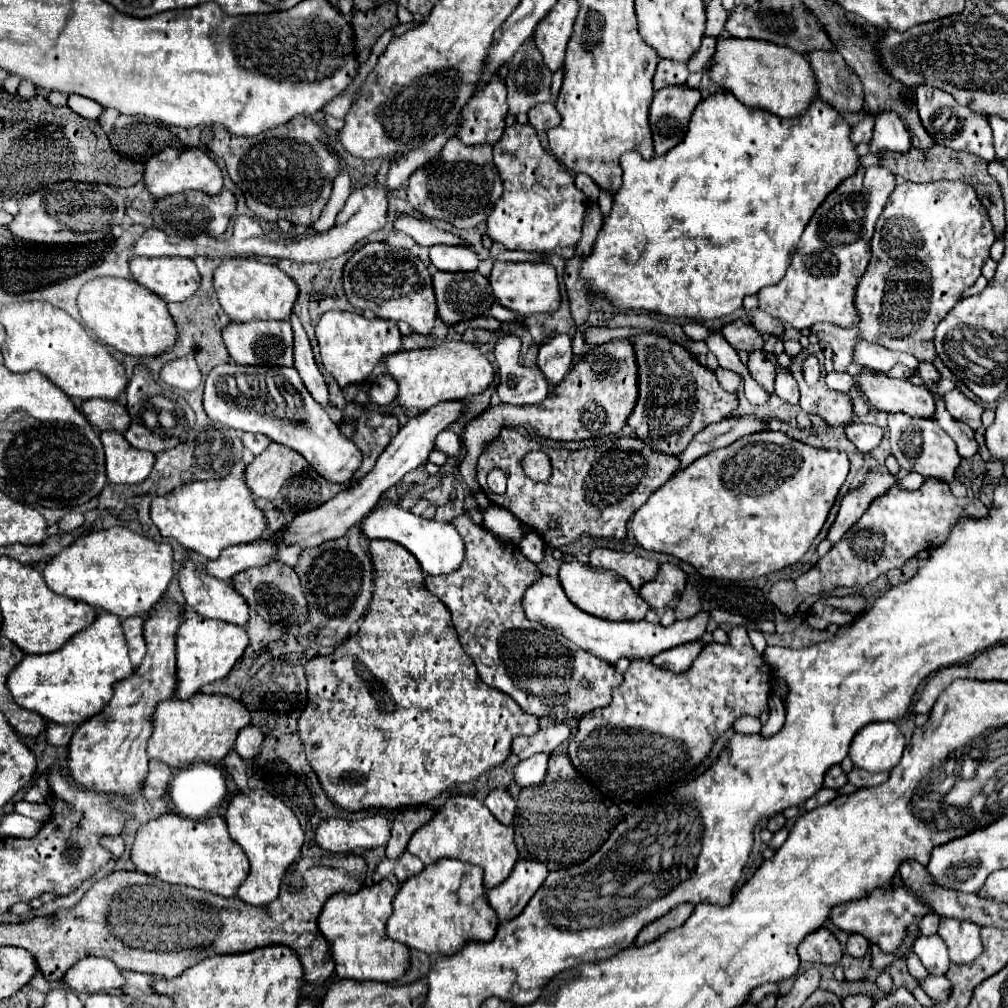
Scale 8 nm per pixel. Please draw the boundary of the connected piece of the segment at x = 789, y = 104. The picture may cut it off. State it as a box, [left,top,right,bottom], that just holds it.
[708,38,818,118]

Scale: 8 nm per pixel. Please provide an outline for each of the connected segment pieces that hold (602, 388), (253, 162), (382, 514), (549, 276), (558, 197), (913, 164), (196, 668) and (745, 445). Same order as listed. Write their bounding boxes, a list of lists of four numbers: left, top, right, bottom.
[[460,340,638,494],[206,116,338,226],[360,498,464,574],[490,262,560,316],[488,124,588,252],[882,146,1004,236],[176,616,248,698],[632,430,848,580]]

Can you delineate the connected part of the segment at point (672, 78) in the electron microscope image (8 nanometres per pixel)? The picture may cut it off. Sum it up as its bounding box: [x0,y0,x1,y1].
[654,58,688,90]

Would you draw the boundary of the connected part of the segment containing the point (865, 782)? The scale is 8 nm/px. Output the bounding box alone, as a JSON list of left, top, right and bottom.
[848,768,888,788]

